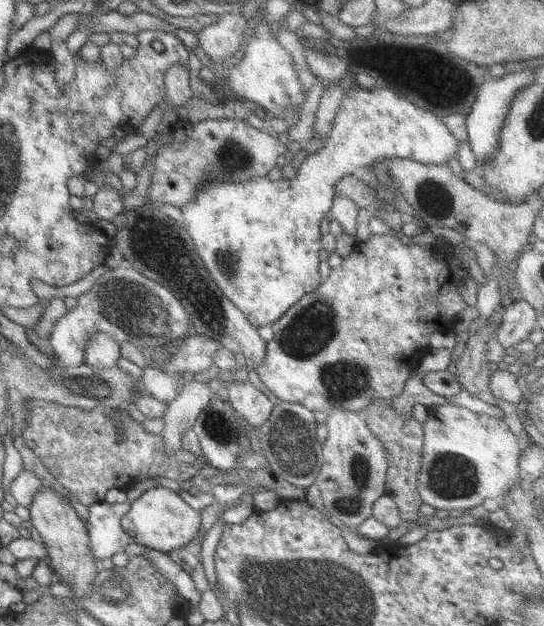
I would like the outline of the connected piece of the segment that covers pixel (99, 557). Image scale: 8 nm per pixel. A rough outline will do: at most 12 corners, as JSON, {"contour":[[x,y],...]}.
{"contour":[[127,502],[88,507],[89,554],[100,566],[133,539],[120,527]]}

